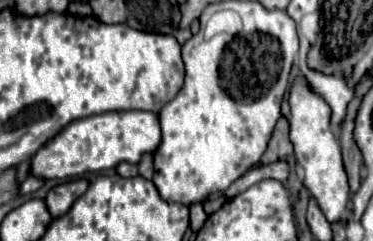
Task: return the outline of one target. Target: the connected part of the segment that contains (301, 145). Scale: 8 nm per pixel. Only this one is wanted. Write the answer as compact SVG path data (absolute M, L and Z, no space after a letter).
M299 77L289 93L289 105L291 105L291 143L295 147L295 157L305 169L305 181L303 185L309 189L311 197L317 201L319 209L327 217L329 223L337 223L343 219L343 213L347 211L349 201L349 185L347 185L347 173L343 169L341 161L341 147L335 135L329 131L329 117L331 109L327 109L325 101L319 101L307 85L303 85L303 79Z

